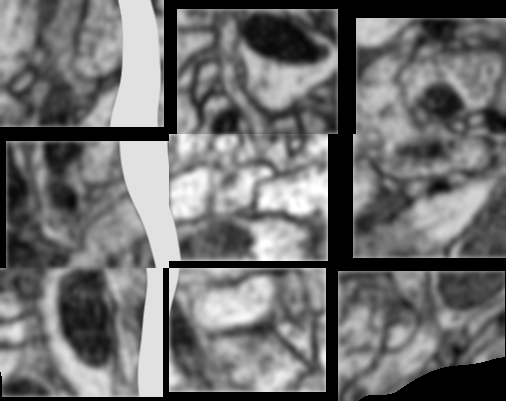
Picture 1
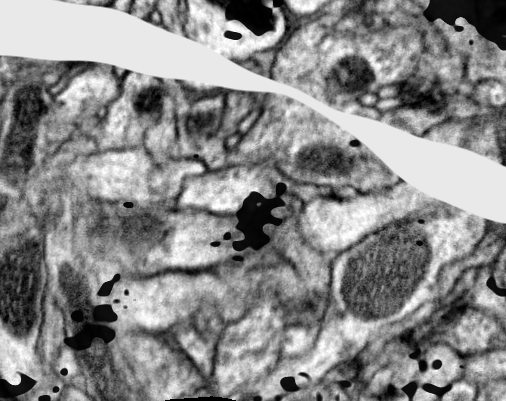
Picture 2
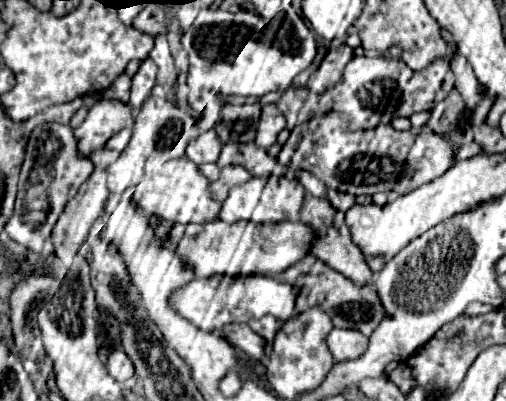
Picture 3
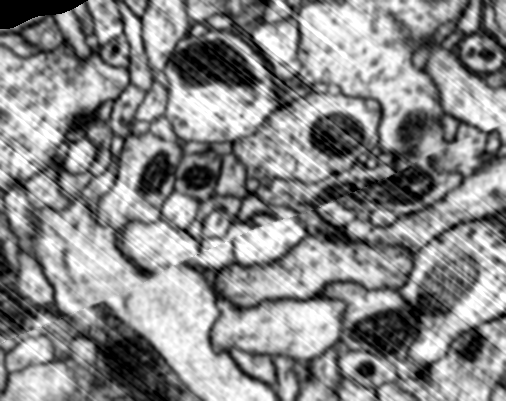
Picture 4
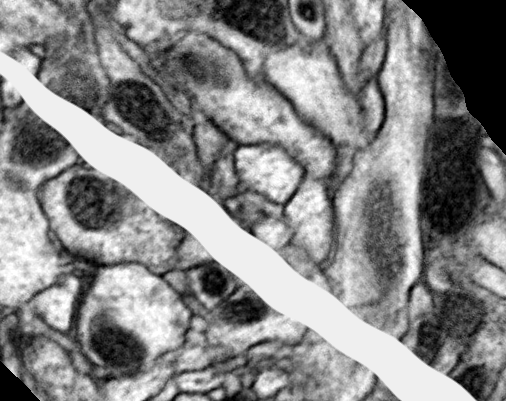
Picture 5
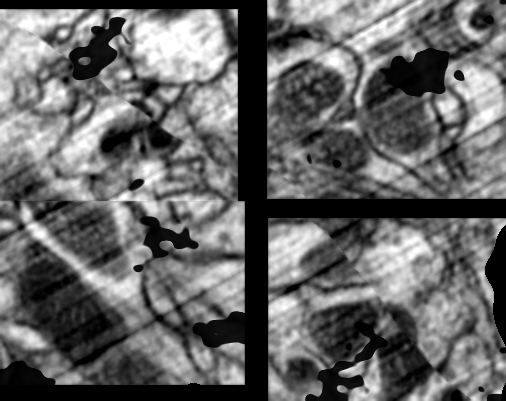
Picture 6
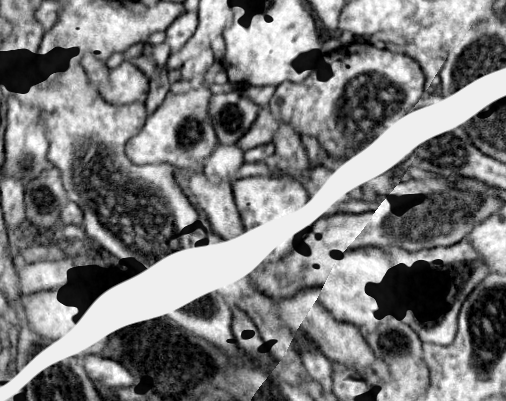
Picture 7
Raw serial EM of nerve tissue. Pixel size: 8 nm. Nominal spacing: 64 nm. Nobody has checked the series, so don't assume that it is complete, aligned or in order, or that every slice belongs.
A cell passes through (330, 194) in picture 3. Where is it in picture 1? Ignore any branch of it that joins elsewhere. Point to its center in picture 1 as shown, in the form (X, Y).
(413, 189)

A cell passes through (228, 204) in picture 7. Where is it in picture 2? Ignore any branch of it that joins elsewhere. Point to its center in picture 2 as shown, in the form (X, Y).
(124, 175)

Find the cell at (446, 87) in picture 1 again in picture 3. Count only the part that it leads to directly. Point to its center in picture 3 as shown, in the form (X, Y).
(374, 92)

